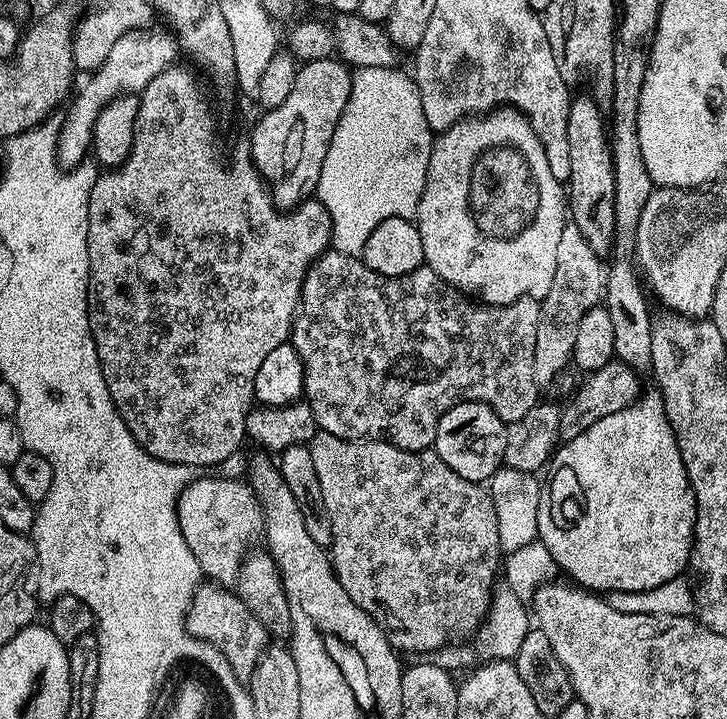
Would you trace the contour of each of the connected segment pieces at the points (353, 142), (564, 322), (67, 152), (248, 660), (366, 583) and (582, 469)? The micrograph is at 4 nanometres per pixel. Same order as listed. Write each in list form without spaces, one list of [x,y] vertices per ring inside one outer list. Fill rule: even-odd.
[[[398,68],[355,69],[352,89],[316,183],[315,199],[320,201],[332,225],[331,247],[347,256],[359,257],[363,253],[366,238],[381,221],[391,216],[411,217],[424,188],[434,133],[426,122],[426,114],[422,114],[422,98],[415,79]]]
[[[565,223],[557,243],[557,259],[550,290],[540,301],[538,334],[534,338],[534,378],[537,385],[547,386],[558,370],[569,367],[578,318],[601,303],[603,273],[601,259],[590,249],[576,224]]]
[[[143,31],[127,32],[114,42],[114,50],[104,59],[102,67],[95,69],[88,80],[88,85],[80,92],[76,101],[71,101],[72,106],[68,113],[60,120],[60,132],[56,136],[56,158],[61,165],[75,166],[89,155],[92,146],[92,131],[98,114],[104,109],[108,101],[113,100],[118,93],[139,93],[158,74],[162,74],[165,67],[173,63],[178,56],[178,45],[175,39],[167,35],[151,40],[144,36]],[[168,39],[168,40],[167,40]]]
[[[204,582],[192,597],[190,615],[186,623],[188,632],[199,640],[205,640],[221,652],[230,662],[234,674],[243,682],[251,681],[258,662],[270,647],[270,637],[264,623],[252,612],[251,606],[235,591],[215,582]]]
[[[323,430],[317,431],[307,445],[310,458],[314,458],[314,471],[318,474],[318,486],[322,490],[320,500],[324,503],[324,512],[328,515],[328,525],[332,531],[332,569],[336,572],[336,579],[342,582],[346,594],[350,594],[353,602],[369,612],[373,620],[390,634],[390,639],[397,649],[413,648],[416,652],[427,654],[447,645],[453,639],[452,632],[459,630],[460,623],[467,616],[485,611],[486,601],[493,591],[492,583],[498,580],[498,573],[502,568],[500,520],[496,517],[496,507],[491,495],[485,489],[483,492],[480,489],[483,487],[477,481],[462,478],[462,474],[454,474],[454,470],[450,470],[450,466],[446,466],[446,462],[442,462],[442,458],[434,450],[407,452],[405,448],[398,448],[380,438],[345,438]]]
[[[651,390],[640,394],[632,404],[617,413],[598,418],[593,425],[580,432],[571,440],[565,440],[555,449],[550,463],[547,465],[548,481],[543,481],[540,490],[540,505],[536,511],[536,530],[540,543],[550,550],[557,569],[564,572],[579,587],[591,590],[596,594],[609,592],[641,592],[654,590],[654,586],[662,586],[662,582],[670,582],[670,578],[681,575],[689,567],[692,559],[692,540],[696,537],[696,495],[686,474],[686,466],[682,462],[682,454],[678,454],[678,442],[674,438],[674,430],[666,418],[664,400],[659,391]]]

